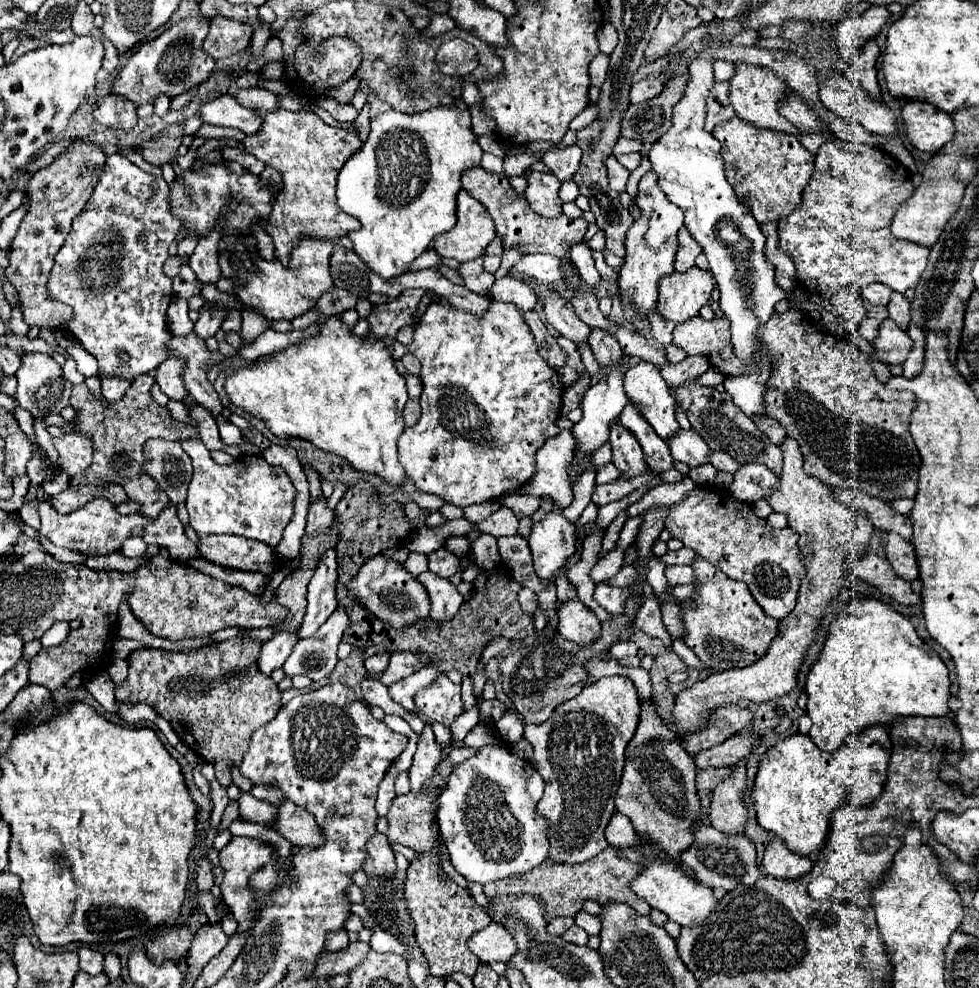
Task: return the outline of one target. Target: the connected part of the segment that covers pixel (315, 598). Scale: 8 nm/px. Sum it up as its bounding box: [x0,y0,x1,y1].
[299,548,337,638]

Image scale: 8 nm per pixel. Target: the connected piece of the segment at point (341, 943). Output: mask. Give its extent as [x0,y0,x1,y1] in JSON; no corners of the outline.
[325,930,349,952]

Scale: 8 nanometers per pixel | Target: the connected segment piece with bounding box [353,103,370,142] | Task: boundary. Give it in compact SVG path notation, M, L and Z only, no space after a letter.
M366 103L362 108L359 116L353 122L358 123L358 135L362 142L367 140L370 131L370 118L369 118L370 104Z

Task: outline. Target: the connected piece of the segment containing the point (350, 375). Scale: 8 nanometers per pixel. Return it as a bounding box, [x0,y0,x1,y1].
[225,316,409,488]

